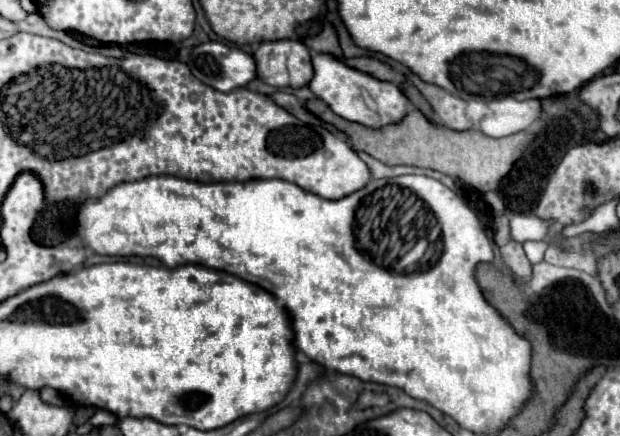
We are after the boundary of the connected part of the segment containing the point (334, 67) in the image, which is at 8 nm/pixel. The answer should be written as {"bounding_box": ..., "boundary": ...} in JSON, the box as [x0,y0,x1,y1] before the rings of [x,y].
{"bounding_box":[308,54,410,128],"boundary":[[[314,54],[312,64],[314,64],[314,78],[310,80],[308,88],[316,94],[316,98],[328,102],[328,106],[332,106],[332,112],[340,114],[340,118],[358,122],[368,128],[380,128],[392,122],[402,122],[404,114],[408,114],[410,100],[392,82],[380,82],[370,74],[346,66],[344,62],[336,60],[330,54]]]}

